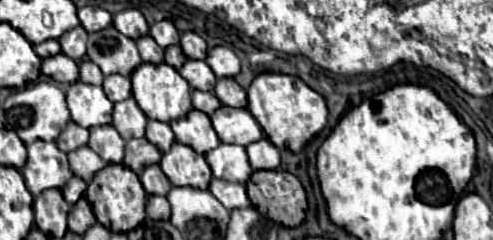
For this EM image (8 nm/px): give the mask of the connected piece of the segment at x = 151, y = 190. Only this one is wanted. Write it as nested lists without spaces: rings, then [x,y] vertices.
[[[158,164],[148,166],[148,168],[142,172],[140,182],[142,182],[142,186],[144,186],[144,190],[146,190],[148,194],[160,194],[160,196],[166,196],[168,190],[172,188],[170,180],[166,178],[166,174],[162,172],[162,168],[160,168]]]

